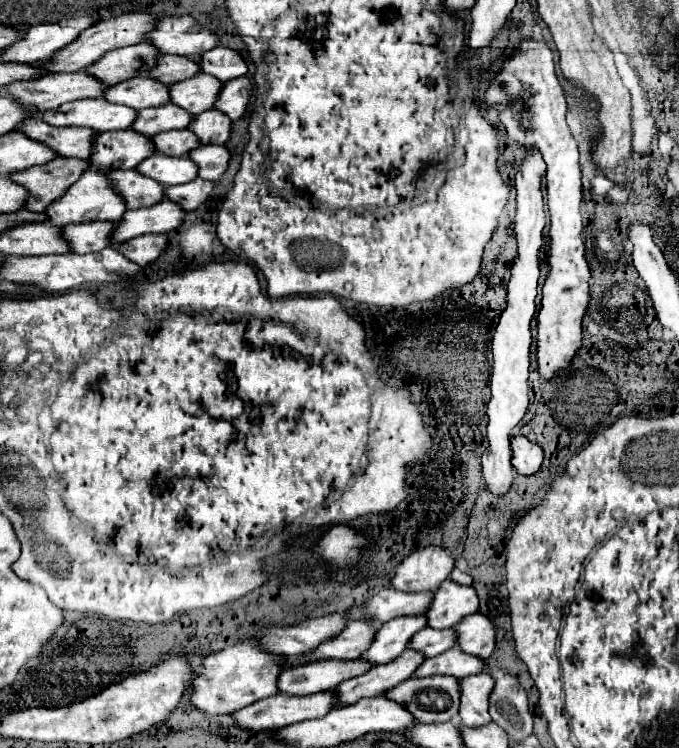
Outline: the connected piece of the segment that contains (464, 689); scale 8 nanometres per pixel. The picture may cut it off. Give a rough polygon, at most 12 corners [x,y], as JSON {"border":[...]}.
{"border":[[487,672],[459,680],[465,726],[491,722],[487,706],[495,680]]}

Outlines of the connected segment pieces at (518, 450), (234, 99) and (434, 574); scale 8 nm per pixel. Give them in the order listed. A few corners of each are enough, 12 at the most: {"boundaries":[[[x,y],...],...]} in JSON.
{"boundaries":[[[525,436],[511,438],[511,464],[531,476],[541,468],[543,450]],[[249,78],[221,86],[215,110],[239,120],[251,98]],[[441,546],[407,556],[391,576],[401,592],[433,592],[451,574]]]}

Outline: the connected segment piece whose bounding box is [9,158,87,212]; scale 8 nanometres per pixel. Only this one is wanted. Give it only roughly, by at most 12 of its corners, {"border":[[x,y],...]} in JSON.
{"border":[[55,158],[9,174],[43,212],[79,180],[87,160]]}

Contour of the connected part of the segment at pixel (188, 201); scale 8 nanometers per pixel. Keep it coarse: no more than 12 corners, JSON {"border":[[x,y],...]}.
{"border":[[195,178],[187,184],[169,186],[165,198],[183,212],[203,204],[213,182]]}

